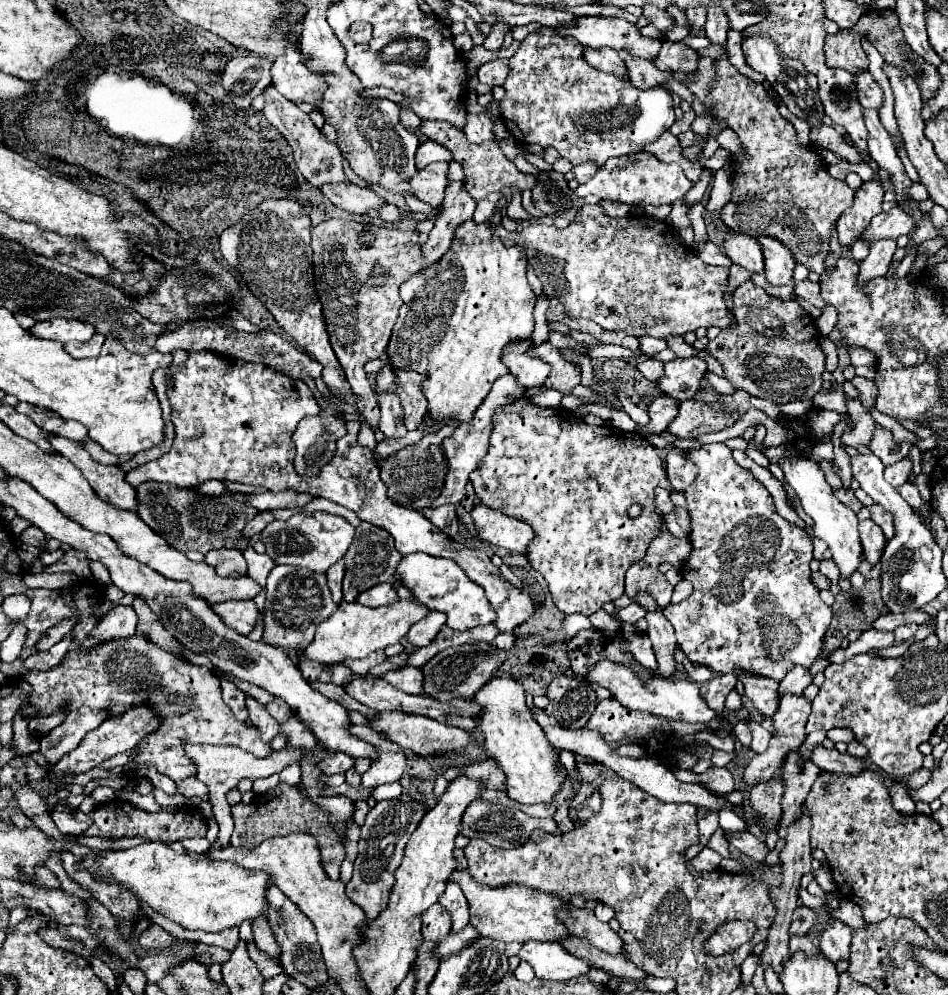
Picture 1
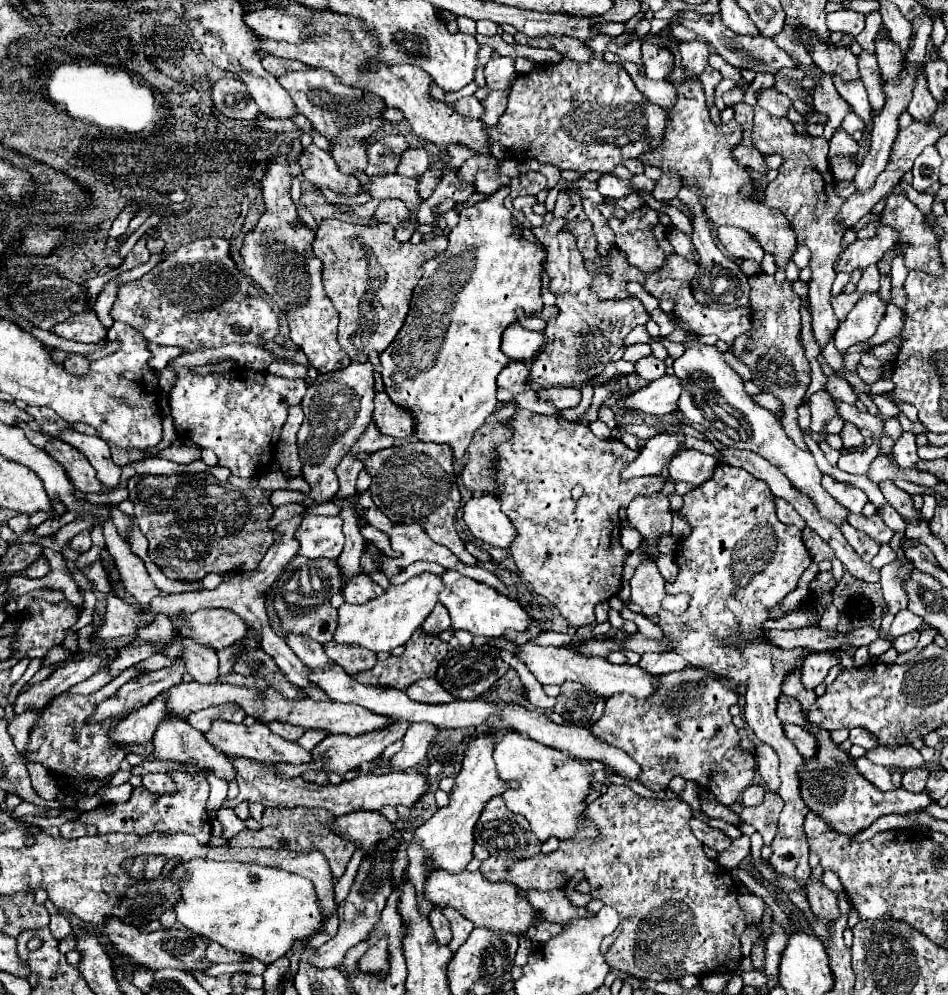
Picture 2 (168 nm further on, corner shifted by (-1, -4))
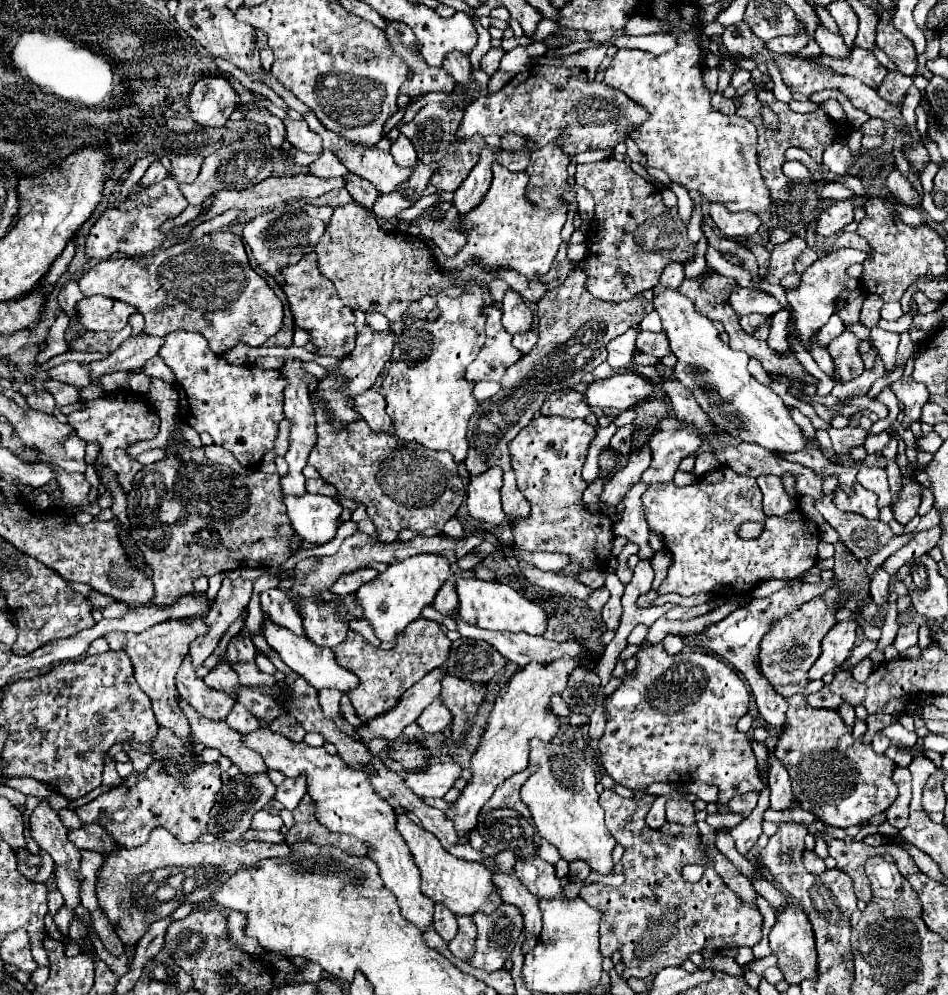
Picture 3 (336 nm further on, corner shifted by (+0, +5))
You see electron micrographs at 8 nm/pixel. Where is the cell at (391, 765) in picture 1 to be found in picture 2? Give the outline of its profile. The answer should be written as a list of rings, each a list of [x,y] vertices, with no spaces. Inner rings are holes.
[[[413,723],[405,737],[403,737],[403,749],[391,757],[391,769],[393,771],[411,771],[419,761],[427,757],[427,751],[433,743],[433,739],[439,735],[439,727],[431,723]]]

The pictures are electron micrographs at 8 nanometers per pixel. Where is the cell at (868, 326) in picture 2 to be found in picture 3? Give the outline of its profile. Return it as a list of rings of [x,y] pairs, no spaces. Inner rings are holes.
[[[844,328],[844,332],[828,344],[830,356],[834,358],[834,366],[836,366],[834,378],[838,382],[848,382],[864,372],[858,346],[860,346],[860,338],[848,328]]]

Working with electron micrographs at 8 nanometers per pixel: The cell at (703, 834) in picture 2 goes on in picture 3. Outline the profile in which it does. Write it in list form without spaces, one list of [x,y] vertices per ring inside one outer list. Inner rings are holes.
[[[668,800],[666,802],[666,820],[682,824],[682,826],[694,826],[696,824],[696,816],[694,816],[692,802]]]

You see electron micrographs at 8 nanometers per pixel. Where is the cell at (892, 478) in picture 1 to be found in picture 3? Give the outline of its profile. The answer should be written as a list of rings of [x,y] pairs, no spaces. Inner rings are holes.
[[[902,376],[890,388],[896,394],[896,398],[904,404],[904,414],[902,414],[900,424],[902,424],[902,428],[908,430],[912,426],[912,422],[920,420],[922,408],[928,402],[928,390],[924,384],[914,382],[910,376]]]

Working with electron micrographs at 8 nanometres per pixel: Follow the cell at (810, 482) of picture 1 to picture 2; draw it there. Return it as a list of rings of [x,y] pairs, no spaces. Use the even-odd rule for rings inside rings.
[[[671,317],[677,329],[683,329],[687,333],[687,339],[683,341],[685,353],[673,363],[675,377],[681,383],[681,397],[679,397],[679,409],[689,419],[689,423],[699,423],[707,431],[713,433],[713,437],[731,449],[747,449],[763,459],[767,459],[771,465],[775,465],[787,479],[793,483],[795,489],[801,493],[807,493],[811,501],[815,503],[821,517],[829,519],[831,523],[839,523],[847,517],[847,509],[835,503],[827,491],[821,487],[823,473],[819,471],[813,455],[809,451],[799,449],[785,433],[781,421],[775,413],[767,411],[765,407],[757,405],[753,397],[745,391],[743,379],[737,375],[737,371],[725,361],[723,353],[715,345],[705,345],[699,341],[699,337],[683,325],[679,319]]]

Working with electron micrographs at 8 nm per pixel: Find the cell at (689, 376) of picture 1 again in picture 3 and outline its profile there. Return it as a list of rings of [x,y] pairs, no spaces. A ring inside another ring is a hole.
[[[634,372],[614,374],[606,380],[594,380],[584,396],[596,408],[628,410],[638,406],[638,402],[650,400],[654,396],[654,384]]]

